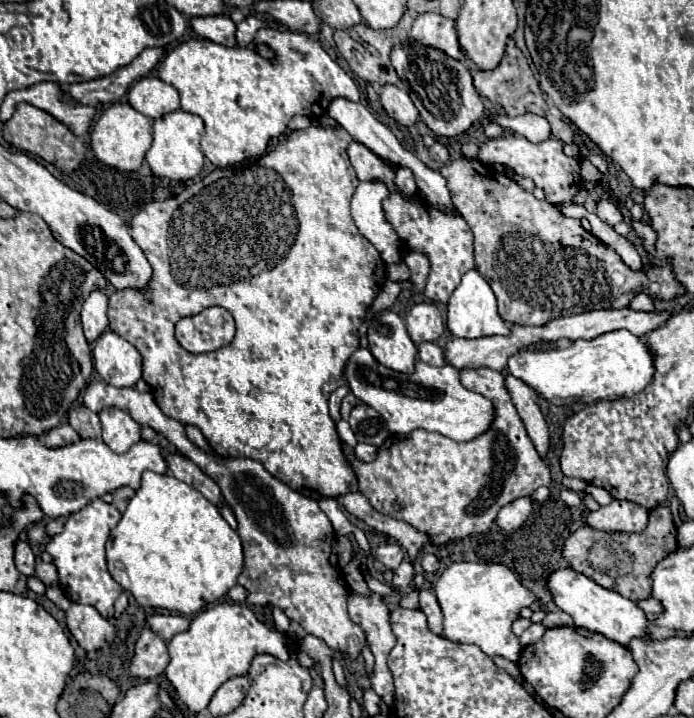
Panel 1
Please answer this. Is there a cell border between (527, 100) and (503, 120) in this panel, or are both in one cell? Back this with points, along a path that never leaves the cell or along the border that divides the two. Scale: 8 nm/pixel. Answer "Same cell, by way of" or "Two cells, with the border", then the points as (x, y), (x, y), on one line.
Two cells, with the border (502, 112), (504, 112), (510, 118), (515, 118), (516, 116), (521, 116), (522, 114), (527, 113), (543, 116), (550, 123), (552, 137)

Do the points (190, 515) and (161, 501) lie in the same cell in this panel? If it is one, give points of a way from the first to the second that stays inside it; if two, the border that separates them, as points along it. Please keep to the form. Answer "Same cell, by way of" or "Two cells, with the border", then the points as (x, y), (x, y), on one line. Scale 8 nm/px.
Same cell, by way of (174, 506)

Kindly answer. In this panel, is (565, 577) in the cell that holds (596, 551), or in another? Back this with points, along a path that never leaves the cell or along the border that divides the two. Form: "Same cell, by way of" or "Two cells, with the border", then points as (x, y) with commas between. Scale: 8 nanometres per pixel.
Two cells, with the border (568, 567), (591, 578), (596, 584), (602, 585), (602, 588), (614, 590), (614, 592), (618, 592), (618, 594), (639, 603)

